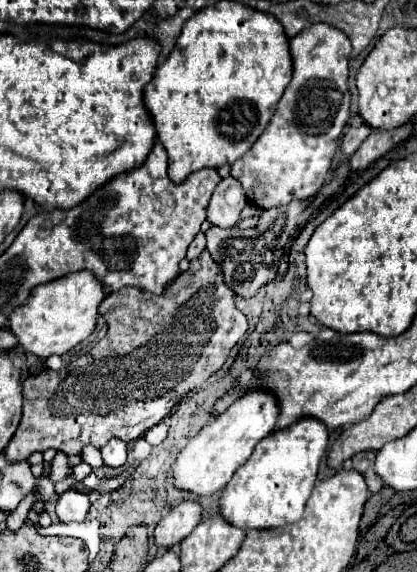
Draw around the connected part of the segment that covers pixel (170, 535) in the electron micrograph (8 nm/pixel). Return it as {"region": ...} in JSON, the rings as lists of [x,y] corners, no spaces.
{"region":[[[183,500],[169,508],[167,514],[157,524],[153,536],[155,544],[161,548],[171,548],[191,534],[191,530],[201,522],[201,504]]]}

